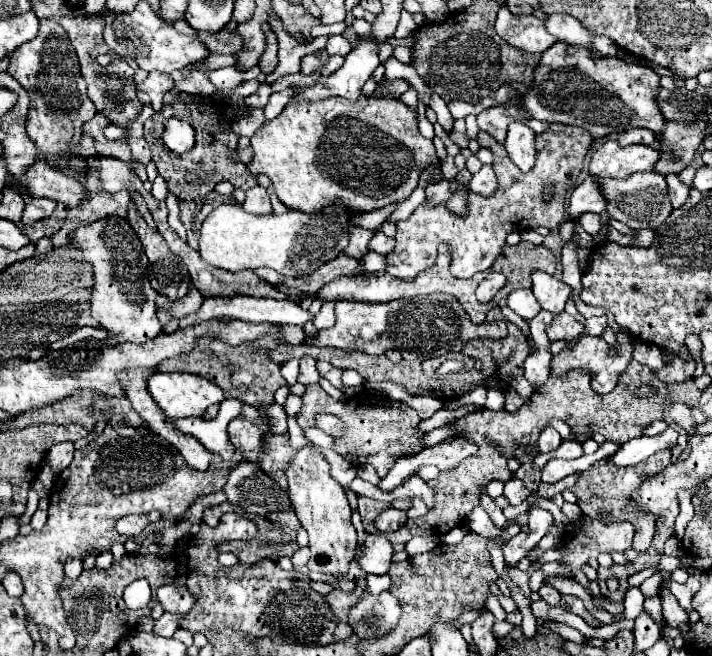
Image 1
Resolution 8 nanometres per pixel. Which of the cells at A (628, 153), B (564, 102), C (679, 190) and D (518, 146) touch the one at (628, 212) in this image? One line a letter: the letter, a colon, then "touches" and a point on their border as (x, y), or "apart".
A: touches (626, 177)
B: apart
C: touches (667, 192)
D: apart

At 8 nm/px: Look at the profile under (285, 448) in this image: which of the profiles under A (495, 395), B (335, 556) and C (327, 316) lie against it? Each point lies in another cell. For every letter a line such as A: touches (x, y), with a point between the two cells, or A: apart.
A: apart
B: touches (286, 468)
C: apart

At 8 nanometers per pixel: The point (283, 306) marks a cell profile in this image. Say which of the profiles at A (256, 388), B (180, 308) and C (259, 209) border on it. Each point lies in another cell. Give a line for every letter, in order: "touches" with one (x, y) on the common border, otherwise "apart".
A: touches (291, 324)
B: touches (190, 313)
C: apart

